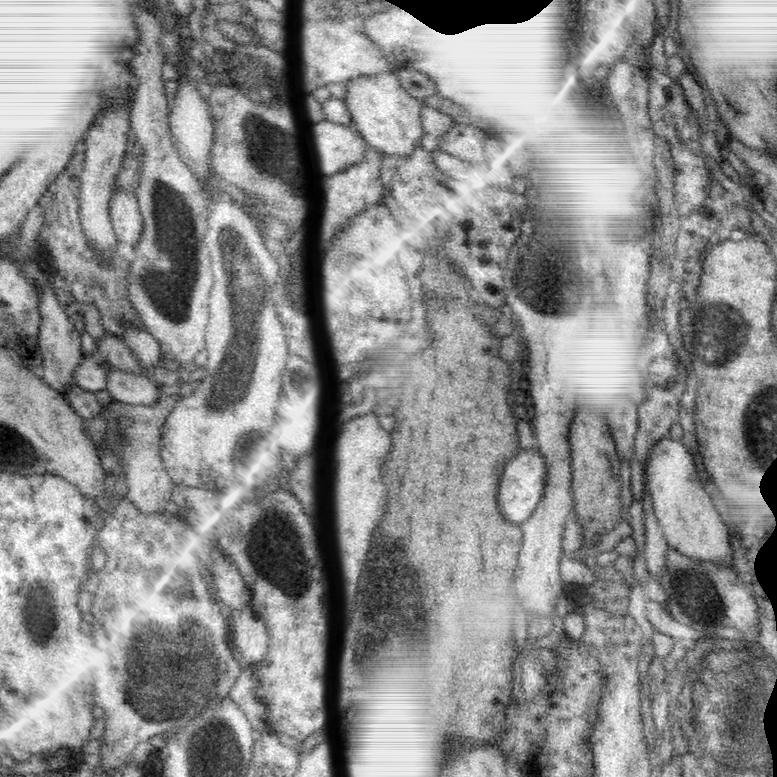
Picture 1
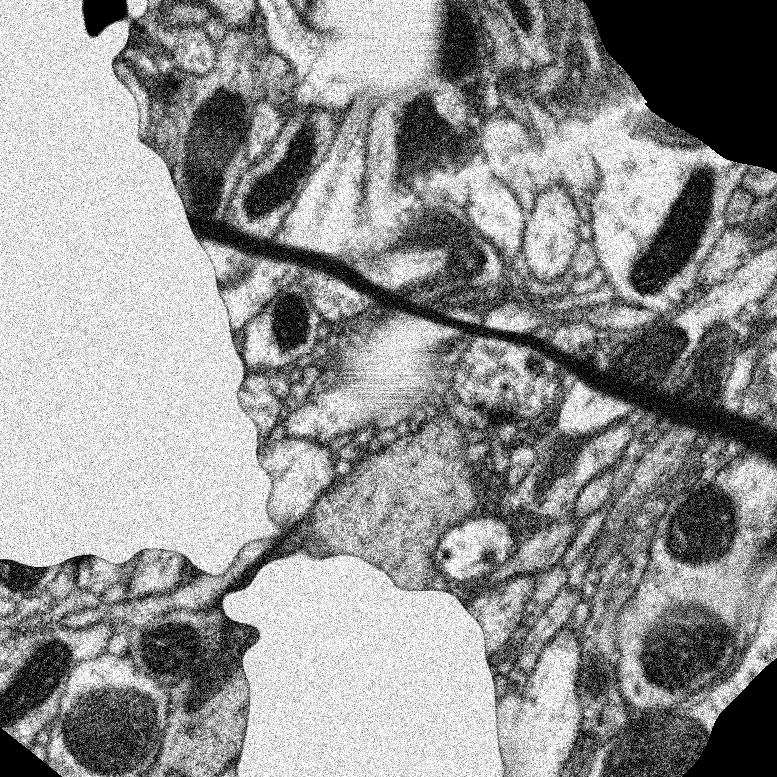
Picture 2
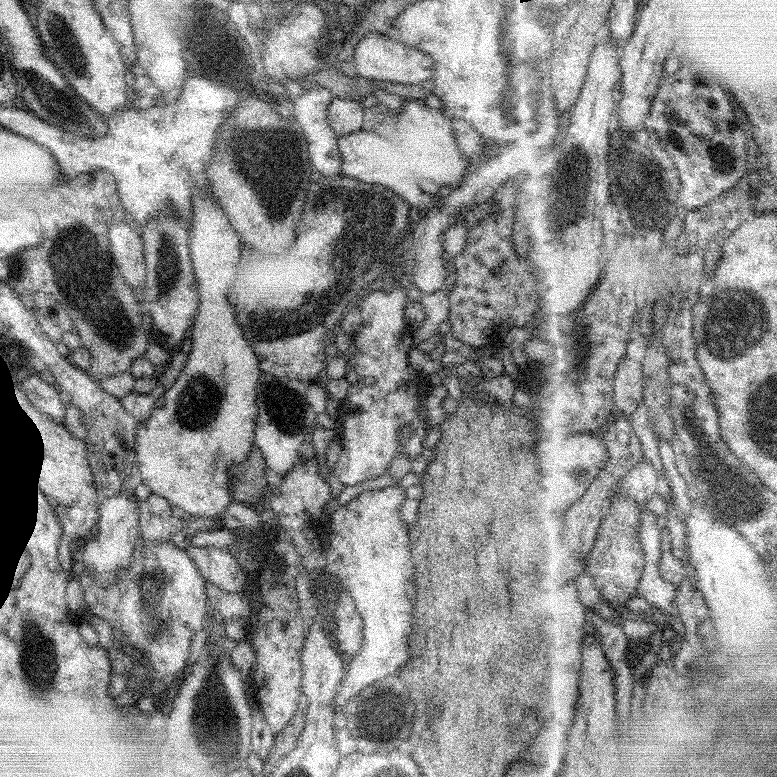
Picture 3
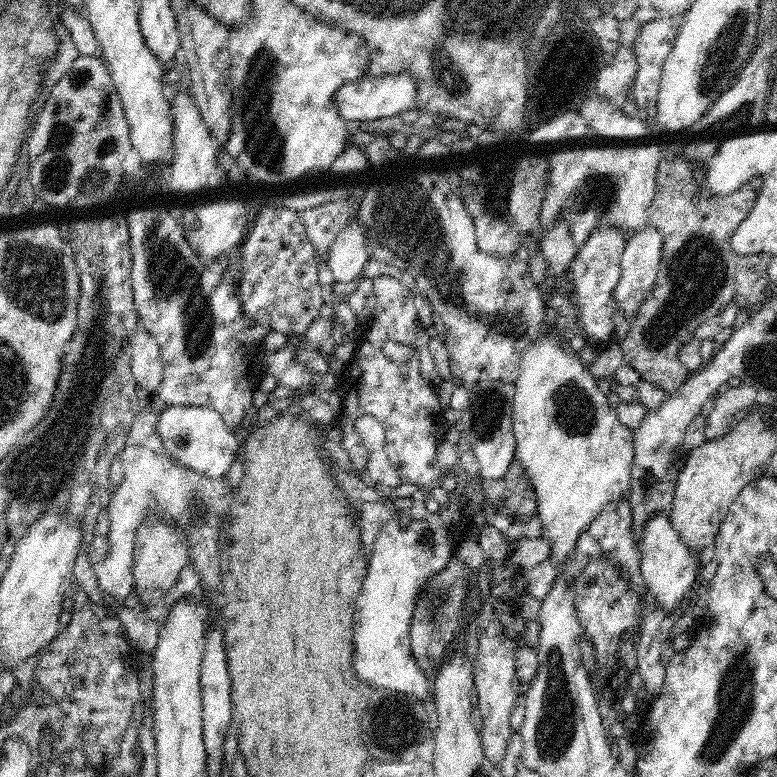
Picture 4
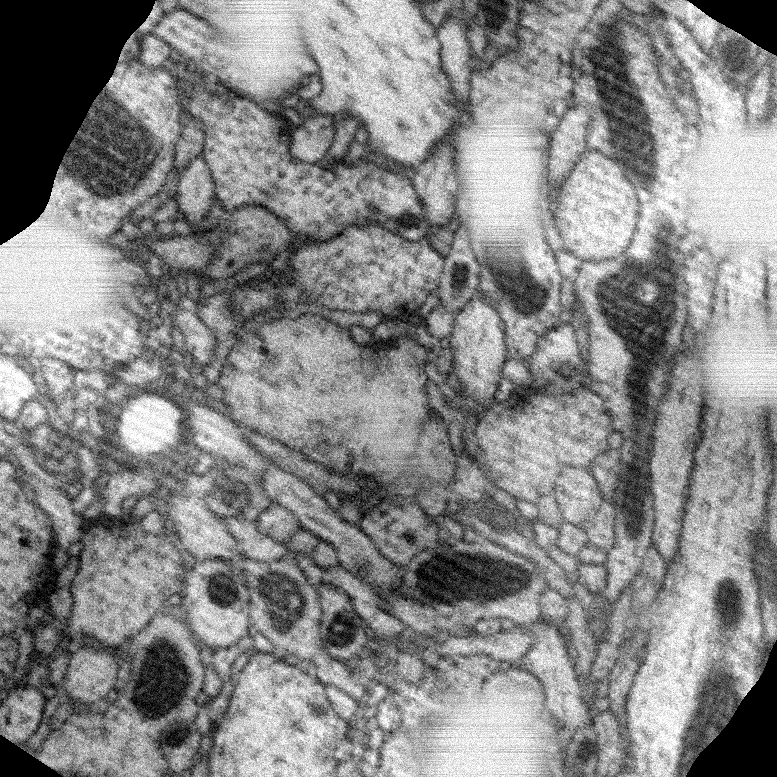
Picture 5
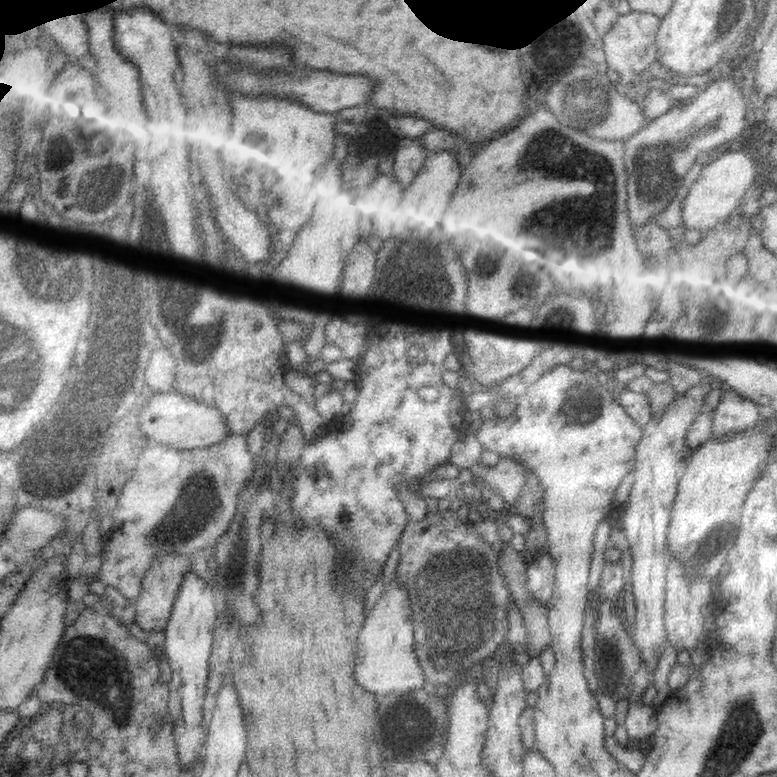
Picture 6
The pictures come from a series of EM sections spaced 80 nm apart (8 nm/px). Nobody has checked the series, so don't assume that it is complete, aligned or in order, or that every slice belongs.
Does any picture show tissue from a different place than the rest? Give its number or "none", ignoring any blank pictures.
5

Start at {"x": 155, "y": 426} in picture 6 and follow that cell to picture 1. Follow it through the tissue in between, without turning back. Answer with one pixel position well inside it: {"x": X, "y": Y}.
{"x": 521, "y": 484}

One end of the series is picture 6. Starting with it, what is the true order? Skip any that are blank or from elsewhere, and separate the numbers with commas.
6, 4, 3, 2, 1

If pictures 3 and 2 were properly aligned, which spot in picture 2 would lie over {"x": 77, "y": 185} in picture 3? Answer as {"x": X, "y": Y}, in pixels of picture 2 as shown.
{"x": 263, "y": 61}

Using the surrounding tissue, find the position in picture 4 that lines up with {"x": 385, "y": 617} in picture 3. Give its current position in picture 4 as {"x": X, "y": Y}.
{"x": 389, "y": 623}

